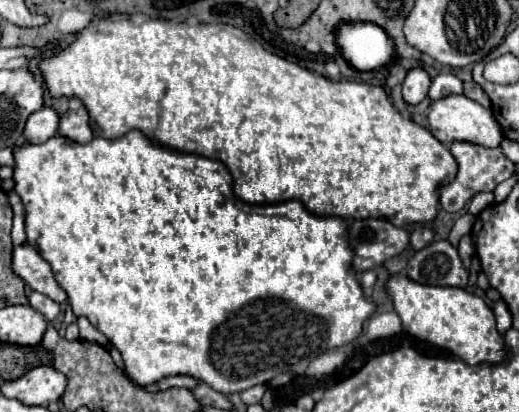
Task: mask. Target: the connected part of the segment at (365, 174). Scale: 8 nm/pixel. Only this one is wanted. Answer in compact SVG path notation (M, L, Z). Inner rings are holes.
M101 18L97 24L89 24L87 28L79 30L71 44L67 44L65 48L59 48L55 54L43 58L39 62L39 70L43 74L49 94L53 98L75 96L85 104L85 108L89 112L89 124L91 124L95 136L115 140L137 128L151 142L155 142L163 148L185 152L185 154L197 154L197 156L205 156L205 158L217 158L235 176L235 196L249 204L263 204L263 202L273 204L273 202L285 202L285 200L299 200L315 216L339 216L339 218L347 218L347 220L385 218L397 226L407 226L407 224L415 224L415 222L425 224L425 222L433 222L437 216L439 186L451 182L457 174L457 162L451 156L451 152L429 130L415 124L413 120L403 118L393 108L393 104L389 102L389 98L381 86L359 84L353 80L335 82L321 74L309 72L293 62L287 62L285 58L279 58L279 56L267 52L247 32L243 32L235 26L229 26L229 24L189 26L189 24L171 24L171 22L159 22L159 20L147 20L143 24L135 24L131 20L111 22L109 18Z

